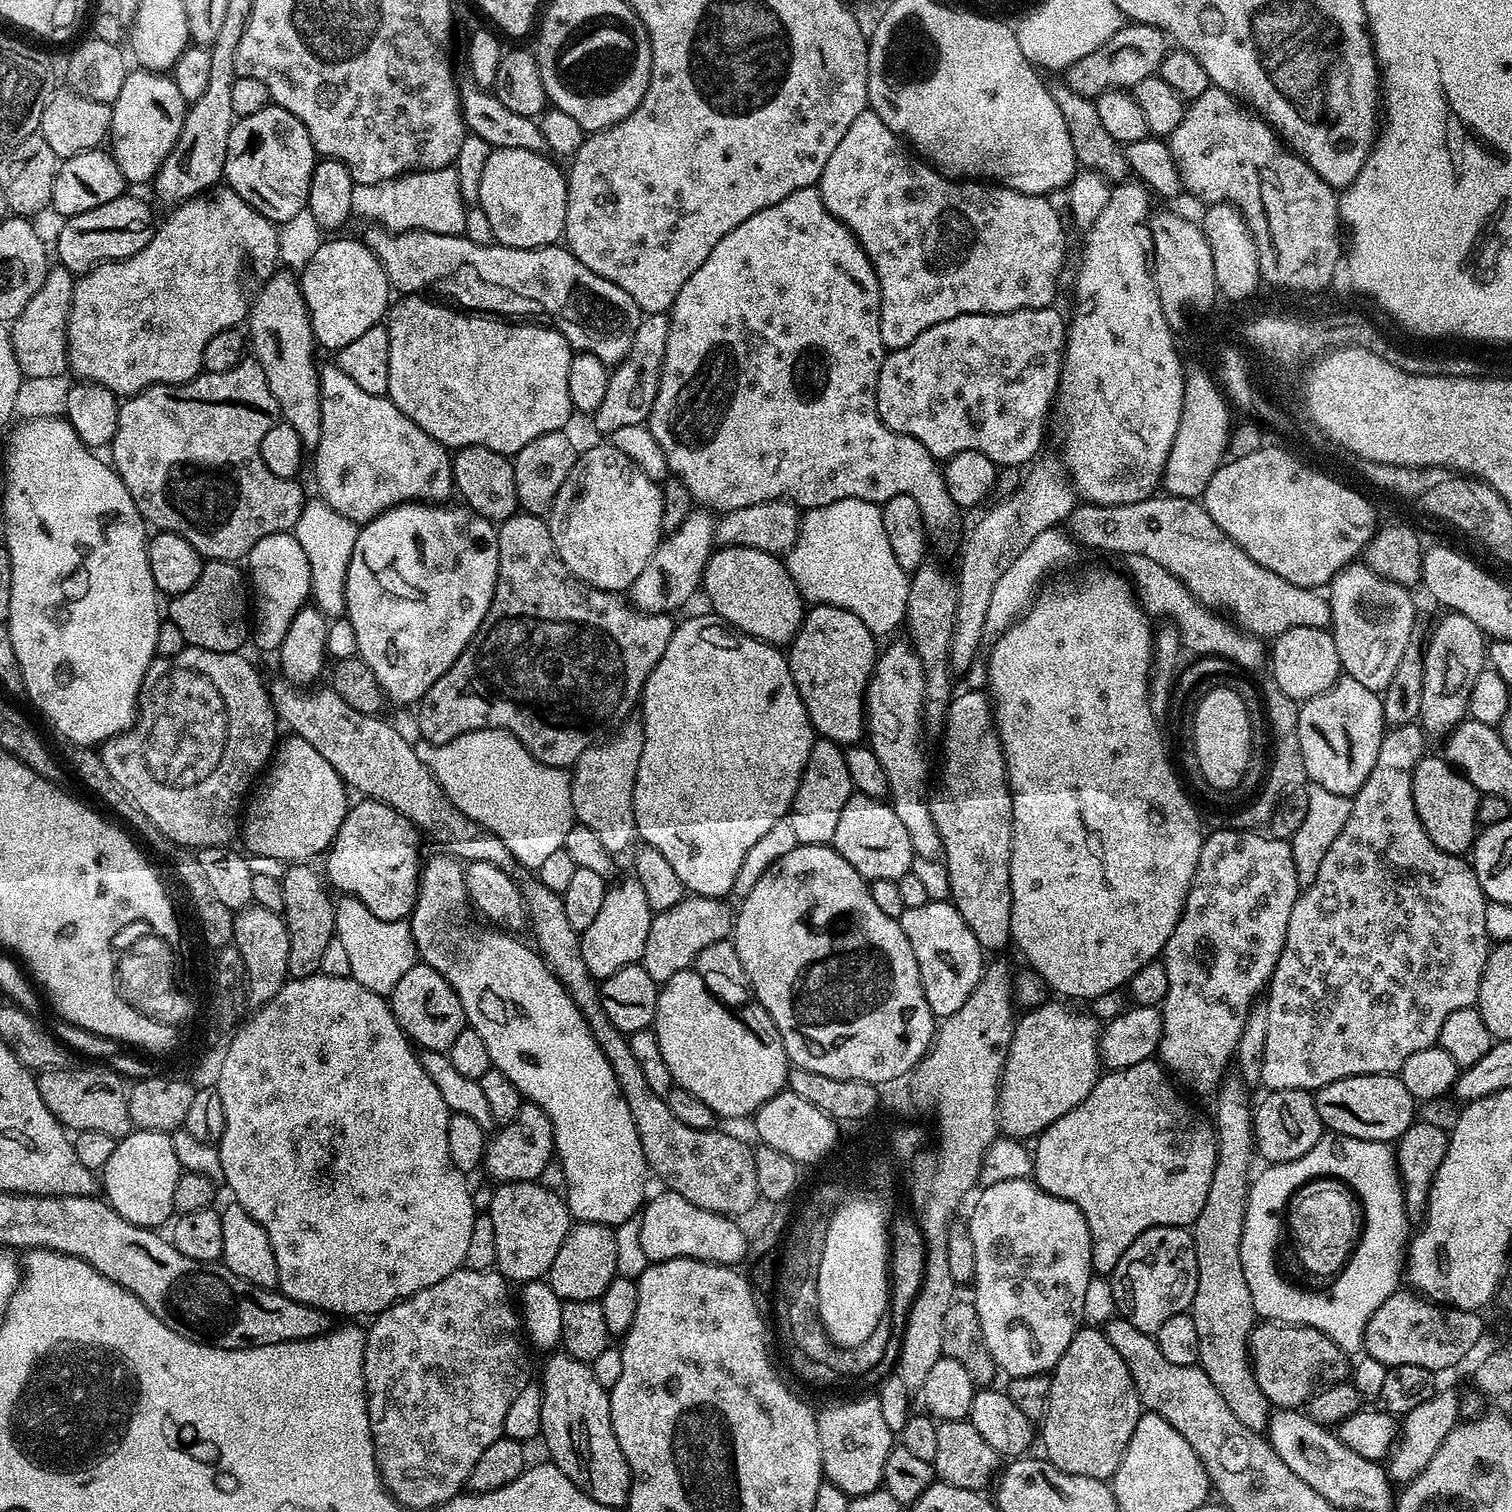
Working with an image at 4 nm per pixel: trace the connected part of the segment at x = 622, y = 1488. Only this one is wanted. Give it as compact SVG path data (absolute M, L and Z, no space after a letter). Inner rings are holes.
M556 1350L544 1364L544 1380L542 1379L542 1422L540 1431L542 1441L548 1447L551 1463L555 1464L580 1492L586 1493L594 1502L602 1502L602 1506L610 1506L620 1510L628 1503L628 1495L632 1489L630 1466L622 1454L622 1446L618 1446L618 1438L614 1438L614 1426L610 1422L609 1389L604 1388L594 1378L591 1367L585 1361L575 1360L563 1350Z

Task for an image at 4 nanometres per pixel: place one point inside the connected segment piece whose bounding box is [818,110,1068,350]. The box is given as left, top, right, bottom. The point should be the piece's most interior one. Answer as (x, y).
(942, 248)

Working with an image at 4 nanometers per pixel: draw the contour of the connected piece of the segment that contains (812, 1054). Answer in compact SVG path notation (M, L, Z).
M797 844L794 850L790 850L790 854L786 854L786 858L778 858L778 862L774 862L774 866L770 866L770 870L766 870L766 874L762 874L762 878L758 878L758 883L754 886L754 890L750 890L750 894L743 897L743 899L739 901L739 904L740 912L738 908L734 916L734 943L738 950L738 958L742 958L742 970L746 970L748 984L750 985L750 989L752 988L753 994L756 995L755 1003L759 1005L759 1007L767 1010L770 1014L770 1018L774 1022L774 1026L780 1031L780 1037L786 1046L786 1054L788 1055L789 1061L791 1061L795 1067L814 1070L814 1074L826 1074L826 1078L861 1080L867 1084L874 1085L879 1085L888 1079L899 1081L902 1076L907 1077L912 1069L916 1067L919 1060L928 1053L928 1048L932 1045L932 1037L938 1024L932 1015L930 1006L926 1002L926 994L924 993L924 987L918 974L918 962L914 958L914 950L910 950L910 938L906 938L906 934L902 930L899 920L890 918L890 914L885 914L885 912L874 903L874 894L872 893L869 881L860 876L858 870L854 870L854 866L850 866L850 862L846 862L846 858L842 858L838 855L835 848L827 844Z

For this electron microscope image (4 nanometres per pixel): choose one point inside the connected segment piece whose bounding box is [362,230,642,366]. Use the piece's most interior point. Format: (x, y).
(595, 316)

